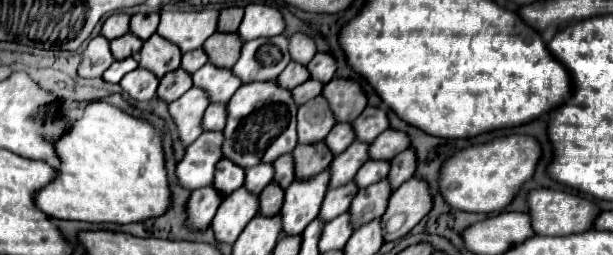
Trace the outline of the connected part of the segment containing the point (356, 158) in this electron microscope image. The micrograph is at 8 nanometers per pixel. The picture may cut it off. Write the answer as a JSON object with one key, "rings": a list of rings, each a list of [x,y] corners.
{"rings":[[[352,142],[342,154],[334,156],[330,162],[330,188],[338,188],[348,184],[354,174],[358,172],[358,168],[366,162],[366,146],[368,144],[360,144],[360,142]]]}

